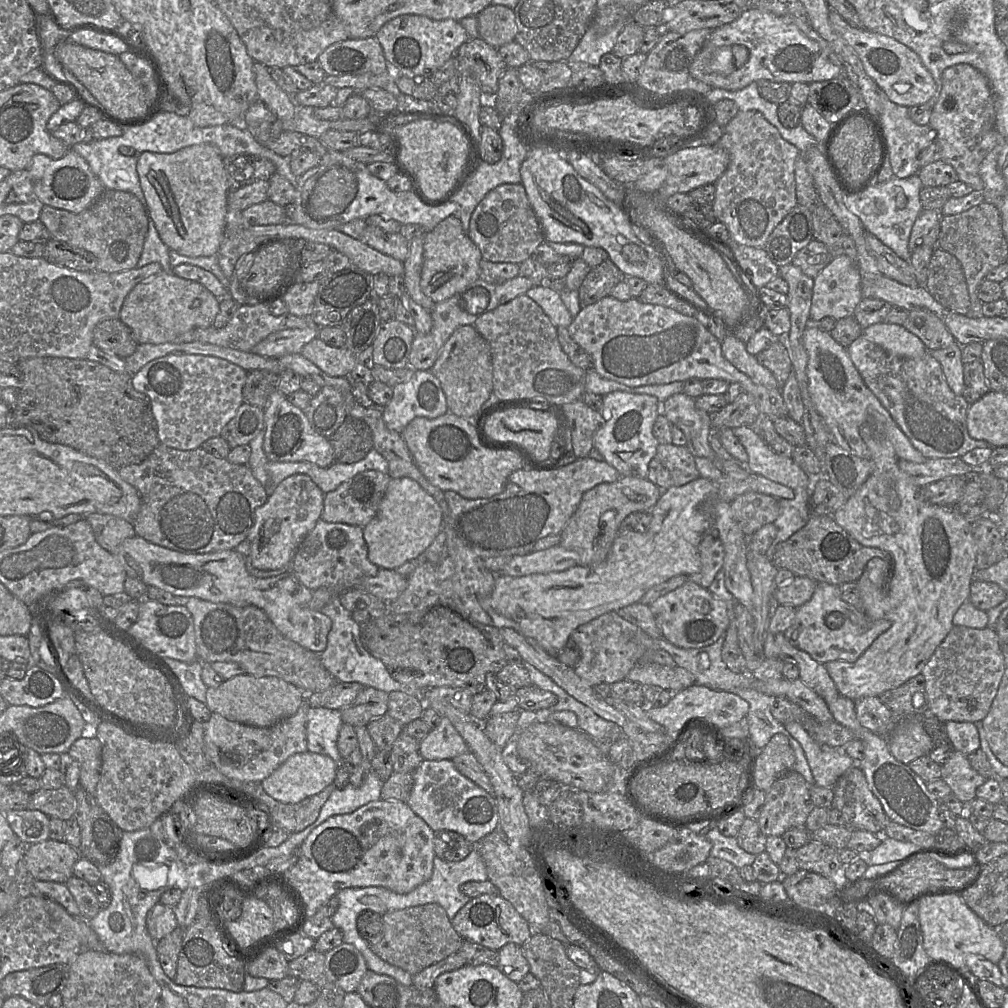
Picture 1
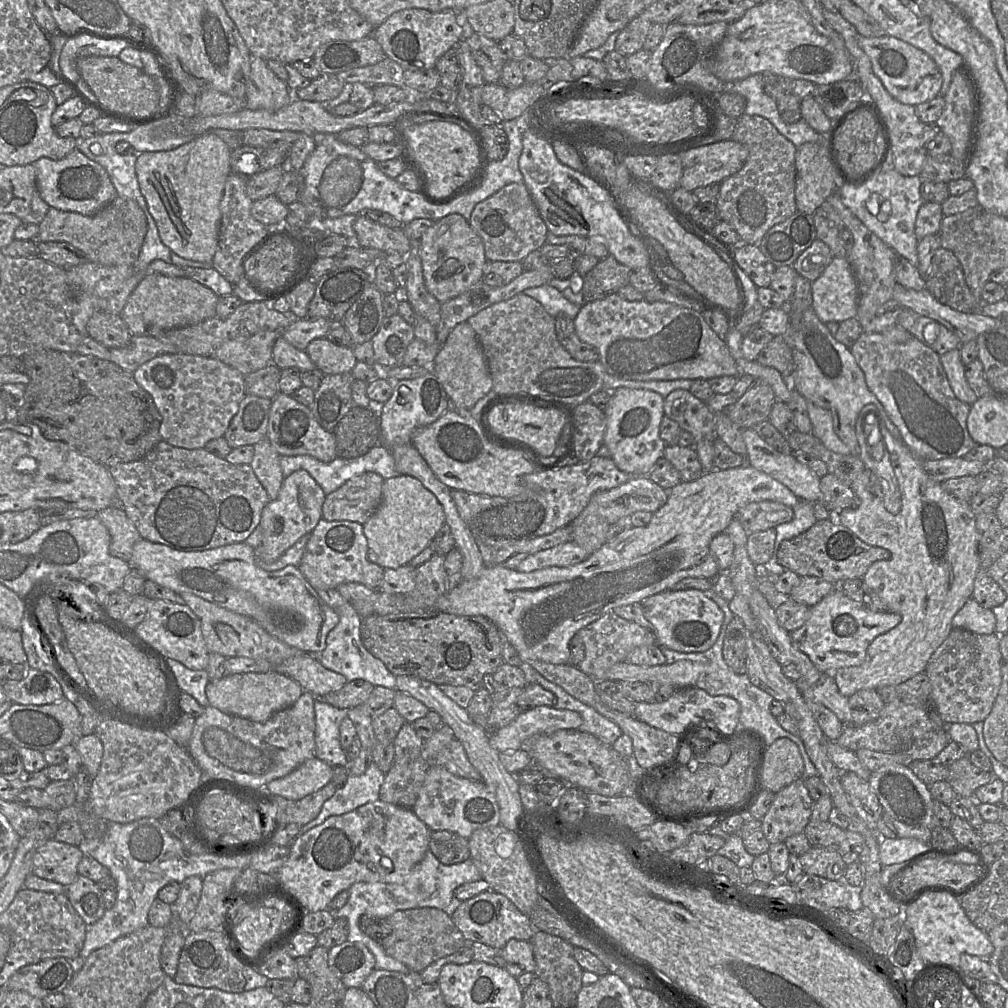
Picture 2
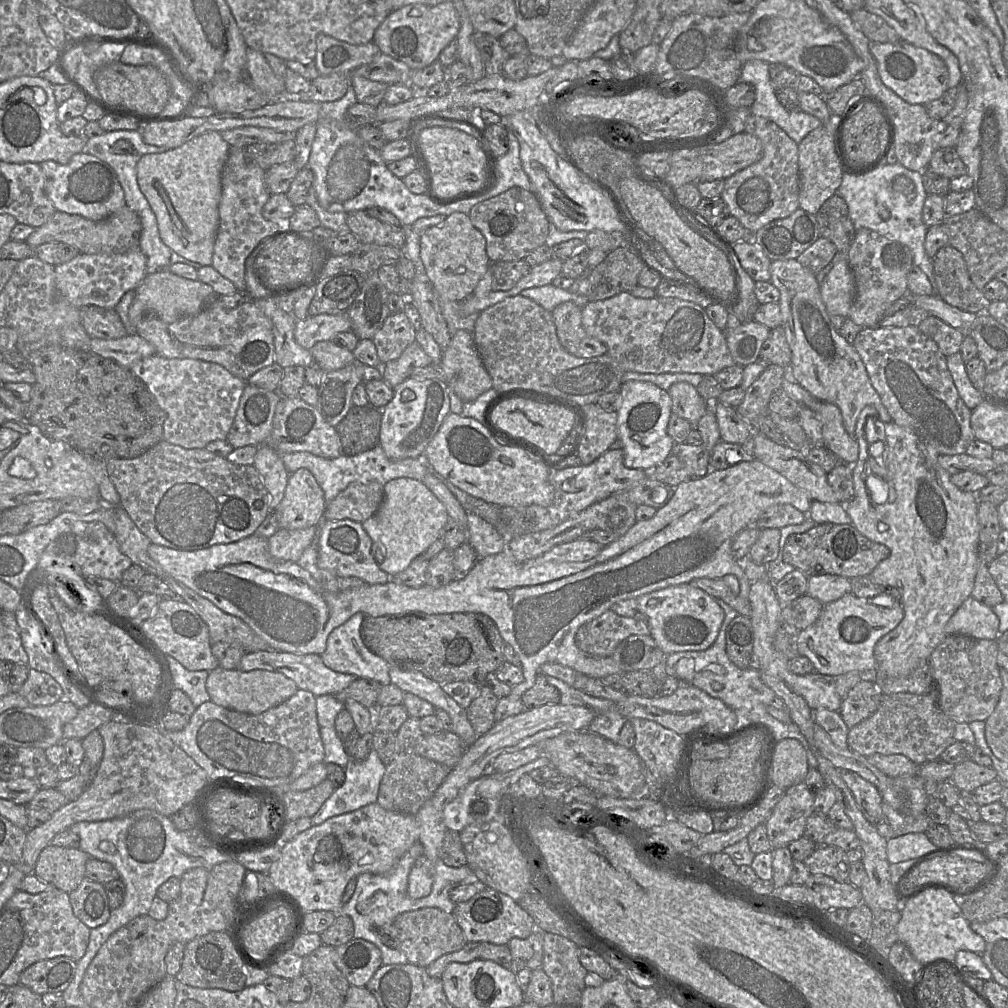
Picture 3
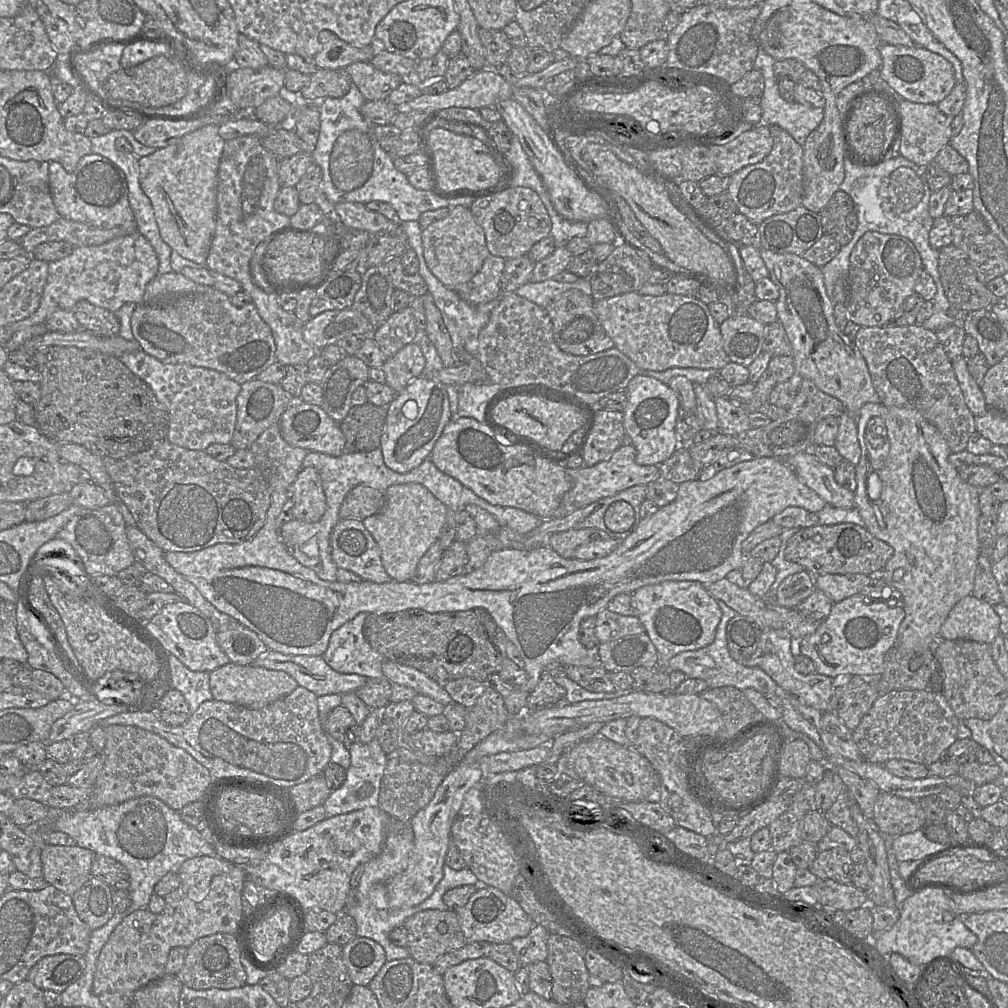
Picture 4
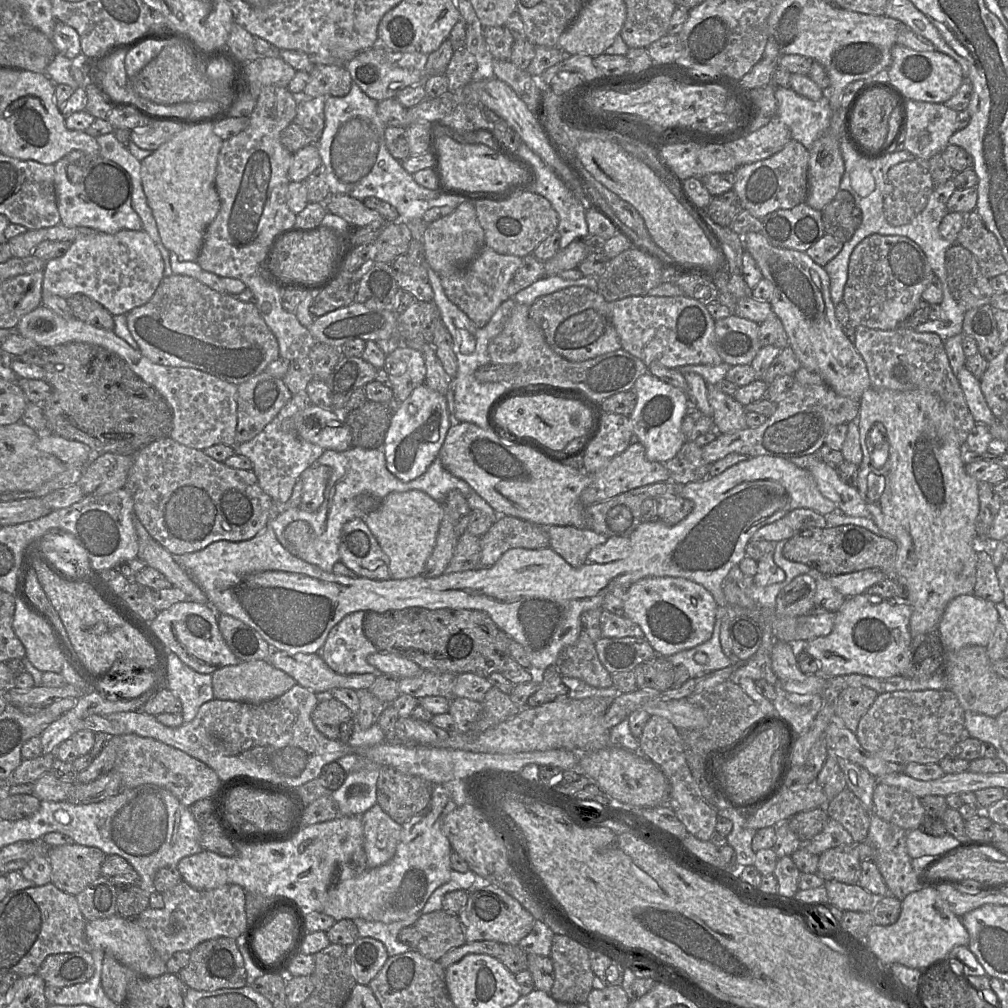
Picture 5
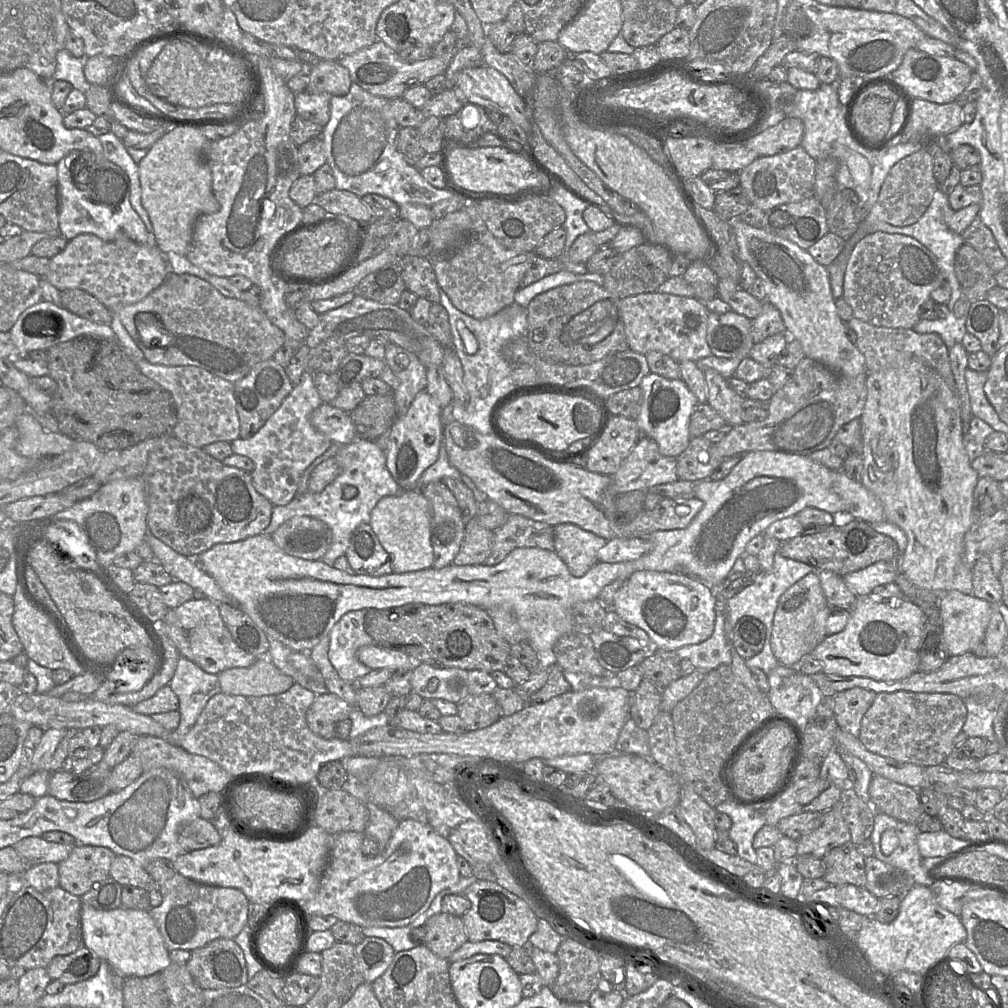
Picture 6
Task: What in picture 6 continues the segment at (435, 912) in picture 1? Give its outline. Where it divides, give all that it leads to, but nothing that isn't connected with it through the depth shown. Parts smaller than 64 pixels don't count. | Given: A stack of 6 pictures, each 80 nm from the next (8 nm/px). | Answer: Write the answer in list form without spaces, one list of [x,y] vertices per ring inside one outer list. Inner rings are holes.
[[[440,912],[430,917],[424,926],[426,929],[424,945],[441,958],[449,959],[453,952],[469,941],[461,916]]]

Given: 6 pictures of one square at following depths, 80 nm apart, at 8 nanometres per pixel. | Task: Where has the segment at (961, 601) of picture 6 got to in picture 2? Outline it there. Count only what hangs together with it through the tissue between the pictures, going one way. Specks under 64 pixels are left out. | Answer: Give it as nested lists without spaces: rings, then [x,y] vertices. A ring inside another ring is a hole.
[[[970,598],[954,615],[952,627],[976,634],[993,634],[996,628],[996,617],[991,609],[983,608]]]

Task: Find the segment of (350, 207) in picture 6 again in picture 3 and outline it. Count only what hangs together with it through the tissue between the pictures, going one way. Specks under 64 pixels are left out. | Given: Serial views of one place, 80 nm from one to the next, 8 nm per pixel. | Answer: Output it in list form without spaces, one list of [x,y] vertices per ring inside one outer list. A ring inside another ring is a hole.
[[[358,210],[347,213],[347,225],[362,244],[374,243],[403,249],[405,235],[402,227],[396,227]]]

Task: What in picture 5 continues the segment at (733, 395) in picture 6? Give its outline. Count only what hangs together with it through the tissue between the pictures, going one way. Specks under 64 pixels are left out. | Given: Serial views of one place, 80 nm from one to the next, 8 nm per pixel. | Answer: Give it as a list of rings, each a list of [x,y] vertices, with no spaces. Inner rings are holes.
[[[708,385],[708,400],[713,410],[715,430],[718,433],[732,433],[747,428],[746,409],[733,396],[723,393],[716,385]]]

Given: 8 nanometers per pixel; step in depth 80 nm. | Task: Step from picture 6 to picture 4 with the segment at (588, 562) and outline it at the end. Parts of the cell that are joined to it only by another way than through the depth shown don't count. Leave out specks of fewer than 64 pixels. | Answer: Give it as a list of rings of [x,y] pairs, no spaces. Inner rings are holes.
[[[597,528],[571,529],[552,534],[546,545],[561,557],[571,558],[574,549],[579,545],[611,538],[606,532]]]

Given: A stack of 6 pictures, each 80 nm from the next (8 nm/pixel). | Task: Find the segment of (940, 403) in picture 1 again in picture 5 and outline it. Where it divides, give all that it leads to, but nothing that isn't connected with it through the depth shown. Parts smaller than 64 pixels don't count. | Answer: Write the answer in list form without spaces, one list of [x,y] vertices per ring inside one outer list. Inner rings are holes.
[[[855,327],[855,348],[866,363],[871,387],[877,391],[921,390],[936,396],[951,415],[960,445],[976,424],[960,383],[952,371],[942,339],[936,333],[920,333],[911,328],[890,330]]]

